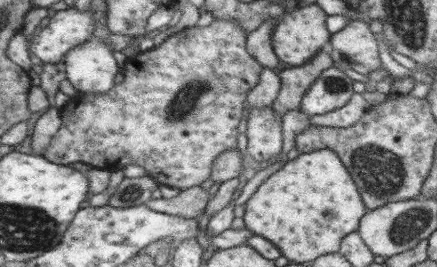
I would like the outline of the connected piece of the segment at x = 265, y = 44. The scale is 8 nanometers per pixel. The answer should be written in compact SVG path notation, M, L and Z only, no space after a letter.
M278 17L264 21L257 29L250 31L247 36L249 54L259 65L274 69L279 65L278 57L273 53L270 35Z

